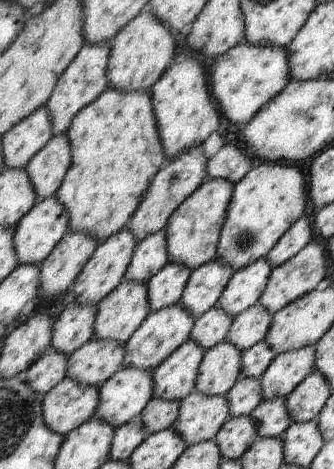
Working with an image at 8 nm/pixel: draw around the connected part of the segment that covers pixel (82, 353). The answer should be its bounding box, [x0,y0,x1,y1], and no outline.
[66,338,124,386]

